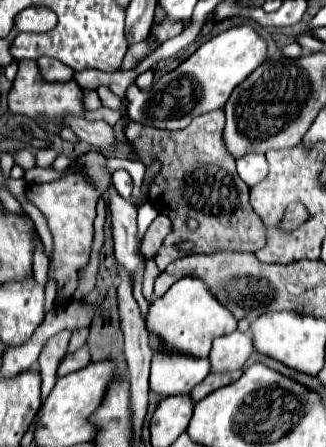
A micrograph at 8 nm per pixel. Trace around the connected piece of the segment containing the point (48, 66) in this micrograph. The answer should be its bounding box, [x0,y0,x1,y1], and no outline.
[36,57,74,81]

